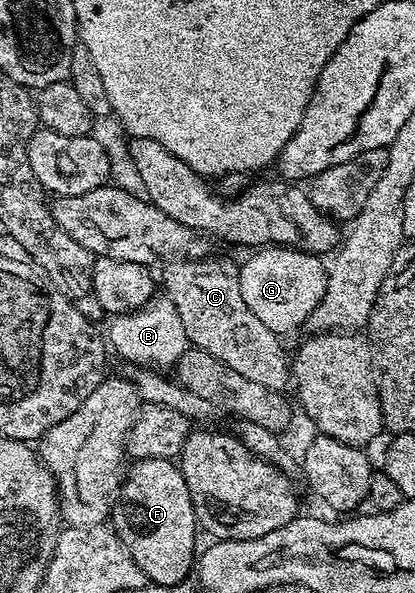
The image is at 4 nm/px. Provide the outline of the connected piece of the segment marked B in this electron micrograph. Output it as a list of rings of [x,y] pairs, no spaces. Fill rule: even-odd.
[[[160,293],[146,307],[140,307],[129,315],[117,315],[111,320],[106,339],[121,355],[121,360],[137,363],[139,367],[153,369],[175,368],[176,363],[190,348],[186,337],[186,328],[182,325],[182,317],[178,317],[178,309],[168,300],[168,296]]]

